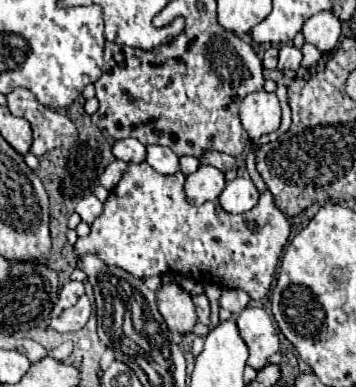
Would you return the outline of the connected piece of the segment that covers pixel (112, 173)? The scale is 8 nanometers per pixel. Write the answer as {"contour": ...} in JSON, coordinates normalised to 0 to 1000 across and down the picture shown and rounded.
{"contour":[[[326,413],[326,419],[309,424],[309,429],[298,434],[298,444],[281,455],[281,475],[287,475],[298,491],[315,491],[315,486],[337,470],[337,460],[343,460],[343,450],[348,450],[354,434],[360,434],[354,419]]]}

